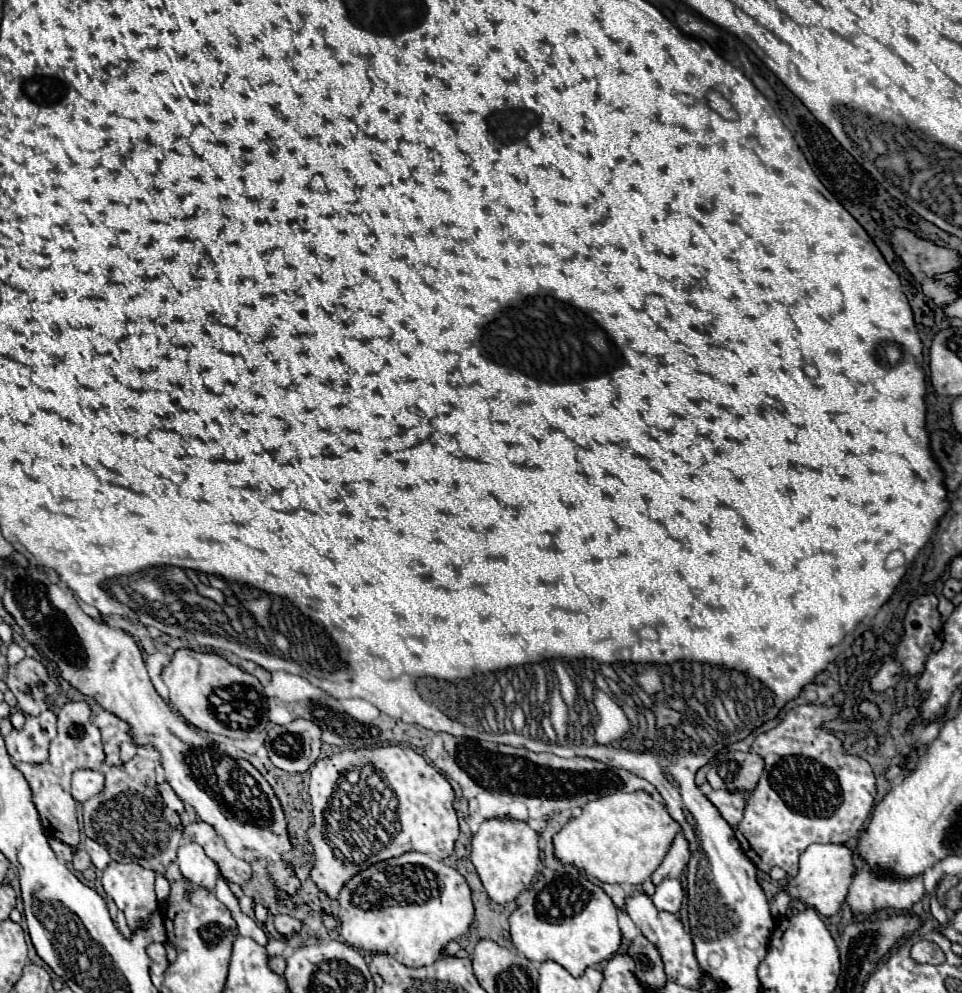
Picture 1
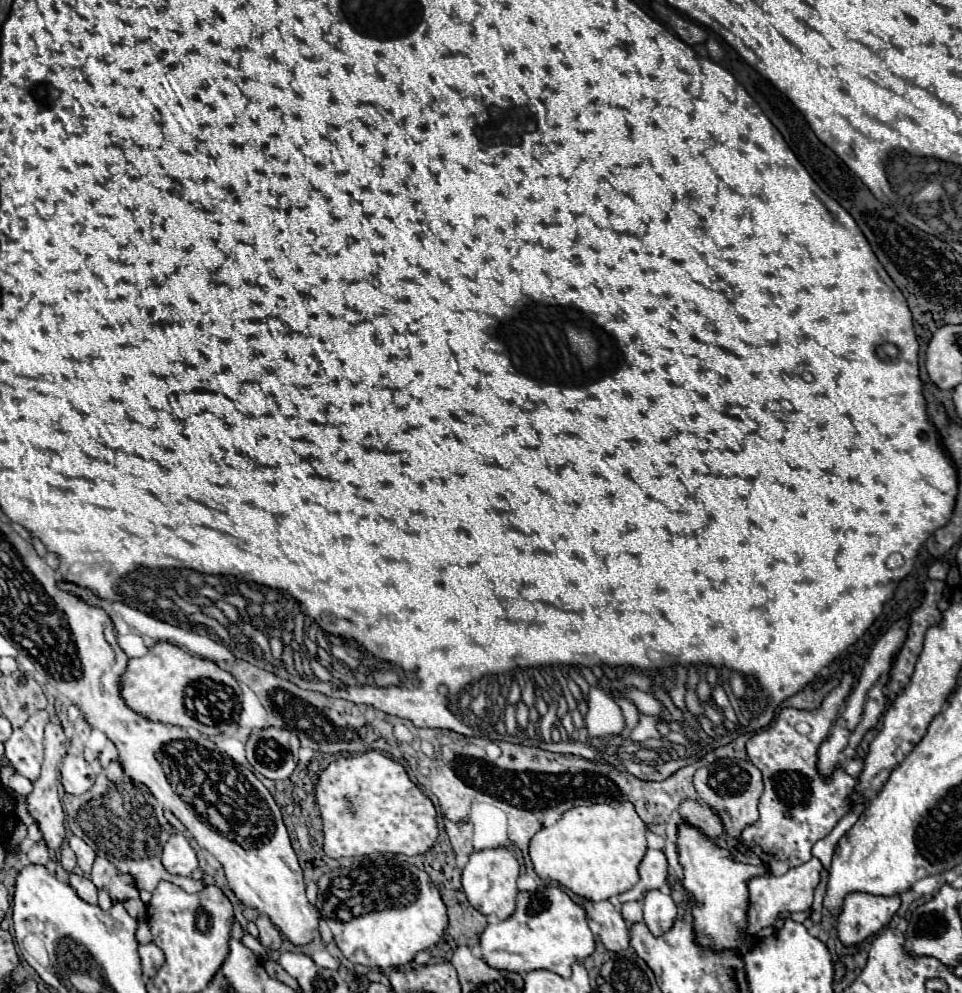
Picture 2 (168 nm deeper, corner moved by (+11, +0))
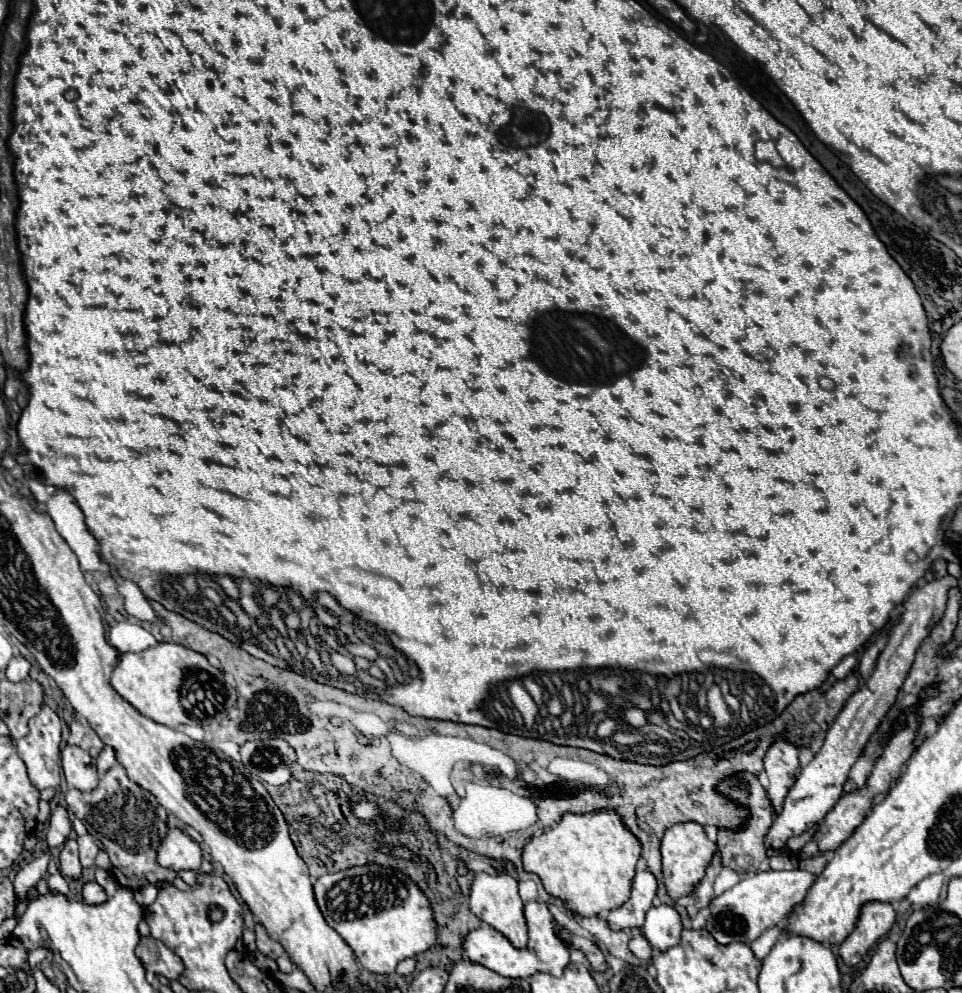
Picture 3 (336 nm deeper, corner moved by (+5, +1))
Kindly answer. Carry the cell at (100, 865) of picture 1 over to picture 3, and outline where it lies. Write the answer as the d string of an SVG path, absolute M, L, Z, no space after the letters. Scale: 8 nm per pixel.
M82 835L82 837L78 837L78 845L80 845L80 863L82 863L82 867L94 867L94 859L100 853L94 839L90 835Z

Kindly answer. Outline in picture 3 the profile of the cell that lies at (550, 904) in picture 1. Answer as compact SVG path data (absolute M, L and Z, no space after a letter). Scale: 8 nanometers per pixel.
M528 901L524 907L524 915L526 915L526 925L528 925L528 945L524 949L514 947L508 937L504 937L500 931L496 931L494 927L490 927L482 922L480 929L472 931L466 935L464 939L464 955L470 961L476 961L504 977L530 977L534 973L550 973L550 975L562 975L566 965L570 963L570 945L560 937L560 927L556 923L556 919L552 917L550 909L546 903L538 903L538 901Z

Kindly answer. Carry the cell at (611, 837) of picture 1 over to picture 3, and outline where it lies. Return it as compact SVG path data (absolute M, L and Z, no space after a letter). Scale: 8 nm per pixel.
M614 809L580 815L568 813L560 823L532 837L522 851L524 869L536 873L550 895L560 897L566 907L582 917L616 909L628 899L640 857L640 839L622 823Z

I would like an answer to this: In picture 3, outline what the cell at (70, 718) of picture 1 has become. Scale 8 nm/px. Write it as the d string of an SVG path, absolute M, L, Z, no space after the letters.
M56 803L54 811L52 811L52 817L48 821L48 835L46 835L48 847L50 849L52 847L60 847L68 839L70 831L72 831L72 823L70 823L68 811L60 803Z

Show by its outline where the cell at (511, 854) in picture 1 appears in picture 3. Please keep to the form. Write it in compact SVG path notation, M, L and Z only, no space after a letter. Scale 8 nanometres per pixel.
M500 869L496 875L490 875L486 871L474 875L474 883L470 889L470 911L478 919L486 921L496 931L506 935L514 947L520 947L520 949L526 947L528 929L526 929L526 921L524 921L524 903L518 895L518 879L514 875L510 875L506 869Z

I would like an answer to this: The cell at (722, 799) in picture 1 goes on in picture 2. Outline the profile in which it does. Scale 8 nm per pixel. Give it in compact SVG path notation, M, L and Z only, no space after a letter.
M700 800L682 802L682 806L678 808L678 816L680 816L680 822L686 822L686 824L698 828L710 840L716 840L724 834L720 818Z

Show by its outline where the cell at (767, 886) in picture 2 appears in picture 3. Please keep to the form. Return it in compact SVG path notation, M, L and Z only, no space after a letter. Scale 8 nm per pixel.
M804 869L758 871L752 875L746 875L736 887L712 899L712 915L706 923L706 929L718 943L730 943L730 941L752 943L766 929L778 925L786 915L790 915L798 905L802 905L814 881L816 881L816 875Z

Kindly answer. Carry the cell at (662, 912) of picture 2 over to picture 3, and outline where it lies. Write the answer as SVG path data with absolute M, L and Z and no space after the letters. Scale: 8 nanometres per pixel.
M656 905L646 913L644 935L658 951L666 951L680 943L682 921L672 905Z

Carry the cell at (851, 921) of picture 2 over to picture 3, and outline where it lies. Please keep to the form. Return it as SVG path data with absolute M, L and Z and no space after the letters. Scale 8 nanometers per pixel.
M868 901L860 909L854 931L842 941L840 957L846 965L856 965L868 953L868 949L882 939L896 921L896 911L890 903Z

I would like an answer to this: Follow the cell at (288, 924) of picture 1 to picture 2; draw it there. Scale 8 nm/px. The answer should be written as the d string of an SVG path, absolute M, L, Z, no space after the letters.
M258 916L258 918L254 920L254 924L258 926L258 932L260 932L260 936L258 936L260 944L262 944L264 948L270 948L270 950L280 950L280 946L282 946L282 936L280 936L280 932L276 930L276 926L268 920L268 916Z

